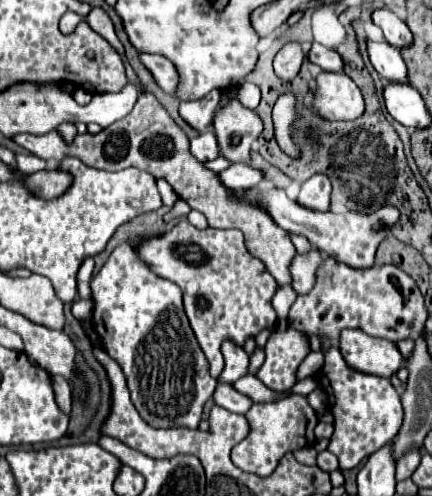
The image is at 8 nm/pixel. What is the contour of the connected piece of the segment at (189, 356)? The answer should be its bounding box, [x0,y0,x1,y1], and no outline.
[92,243,216,427]

